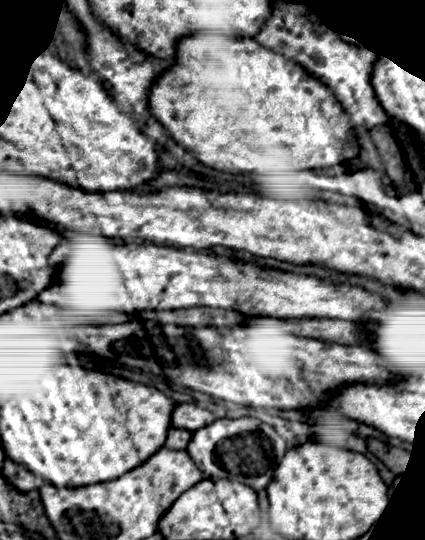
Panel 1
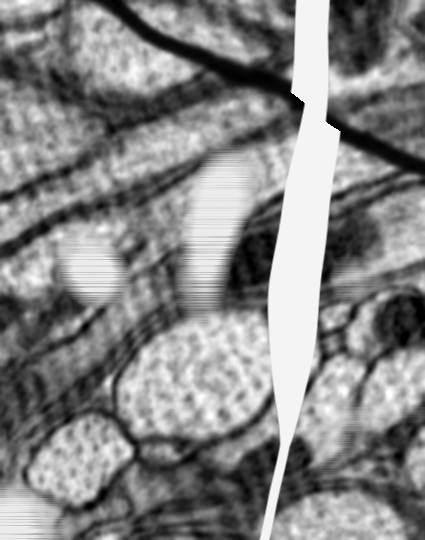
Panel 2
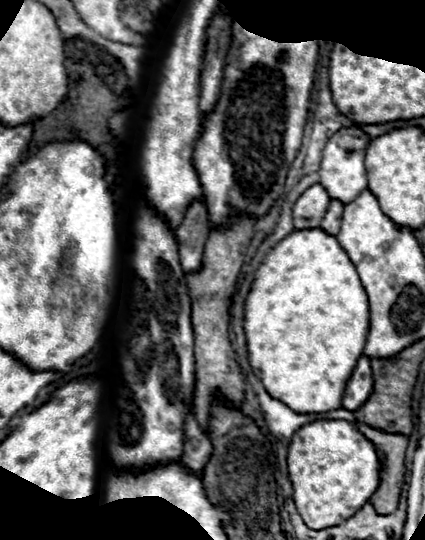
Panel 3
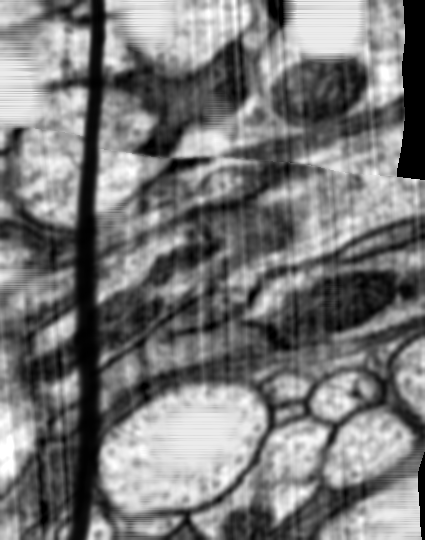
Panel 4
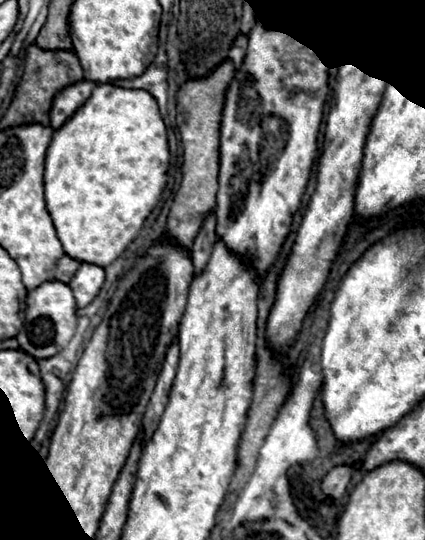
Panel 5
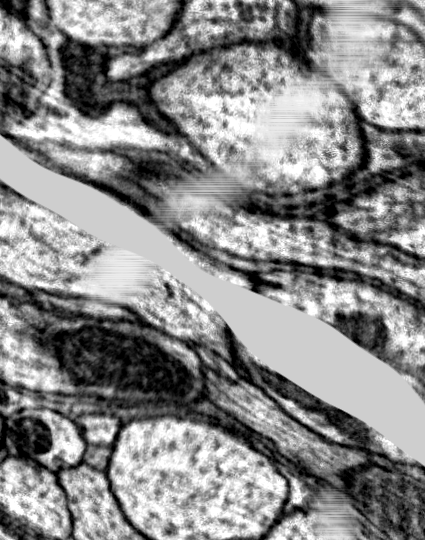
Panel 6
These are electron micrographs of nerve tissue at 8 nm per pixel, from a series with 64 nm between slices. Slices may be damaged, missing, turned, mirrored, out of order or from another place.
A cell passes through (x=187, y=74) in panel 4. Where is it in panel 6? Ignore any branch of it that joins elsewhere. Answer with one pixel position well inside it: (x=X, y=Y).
(x=107, y=3)

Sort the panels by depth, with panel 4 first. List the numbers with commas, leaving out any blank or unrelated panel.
4, 3, 5, 6, 2, 1

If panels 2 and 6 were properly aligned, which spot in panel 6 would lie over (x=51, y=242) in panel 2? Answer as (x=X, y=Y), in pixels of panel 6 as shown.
(x=383, y=306)

